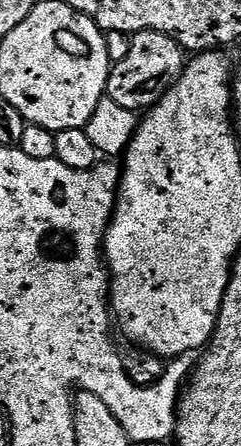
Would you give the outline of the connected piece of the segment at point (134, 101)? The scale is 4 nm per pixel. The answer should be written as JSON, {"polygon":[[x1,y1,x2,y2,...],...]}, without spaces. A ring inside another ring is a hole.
{"polygon":[[136,31,131,36,129,54,112,66,111,75,107,79,106,98,117,101,121,109,146,112,183,76,184,66,185,52,176,39,156,31]]}

